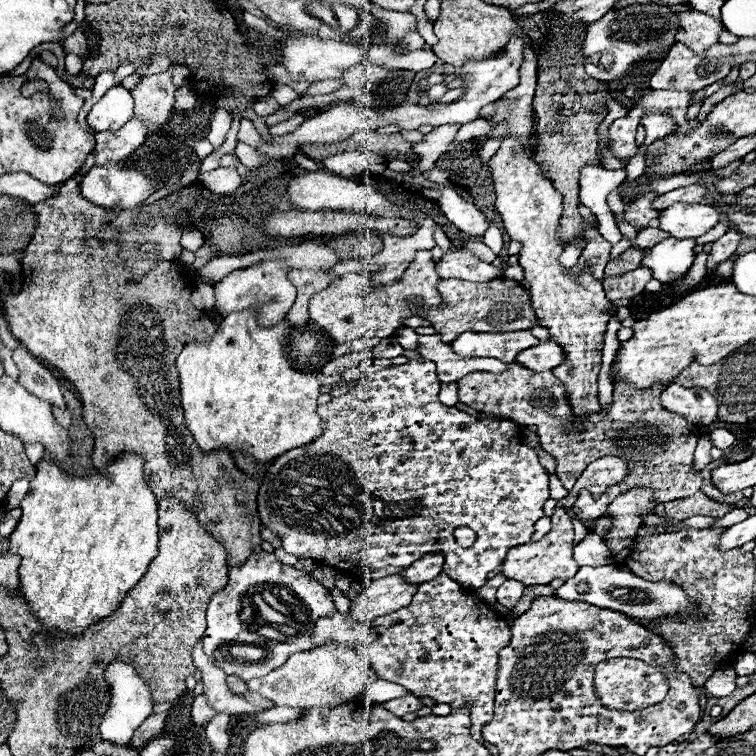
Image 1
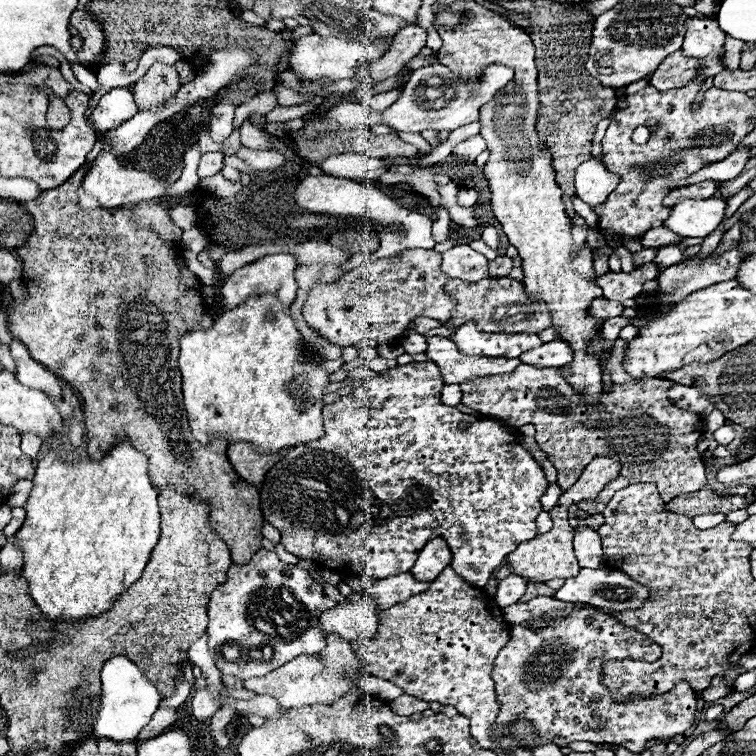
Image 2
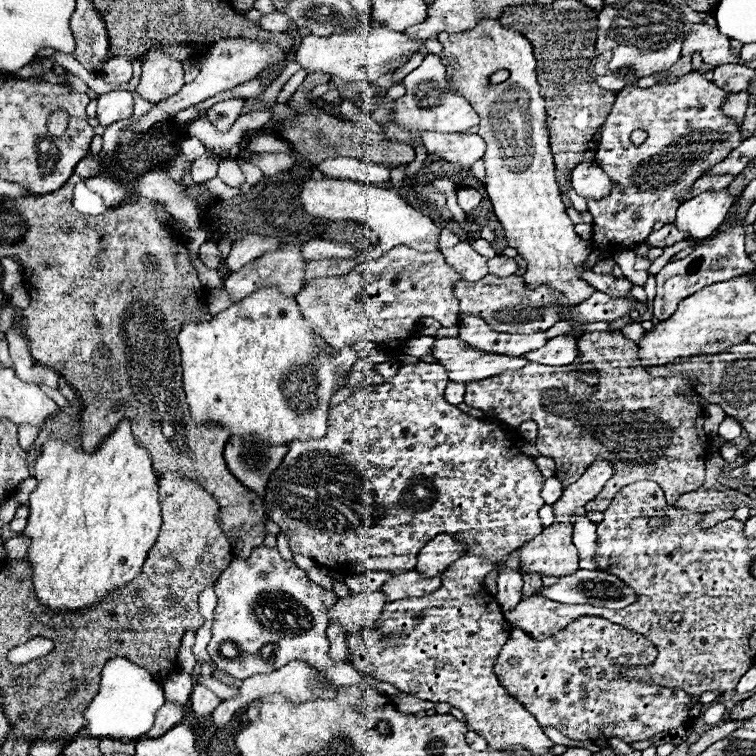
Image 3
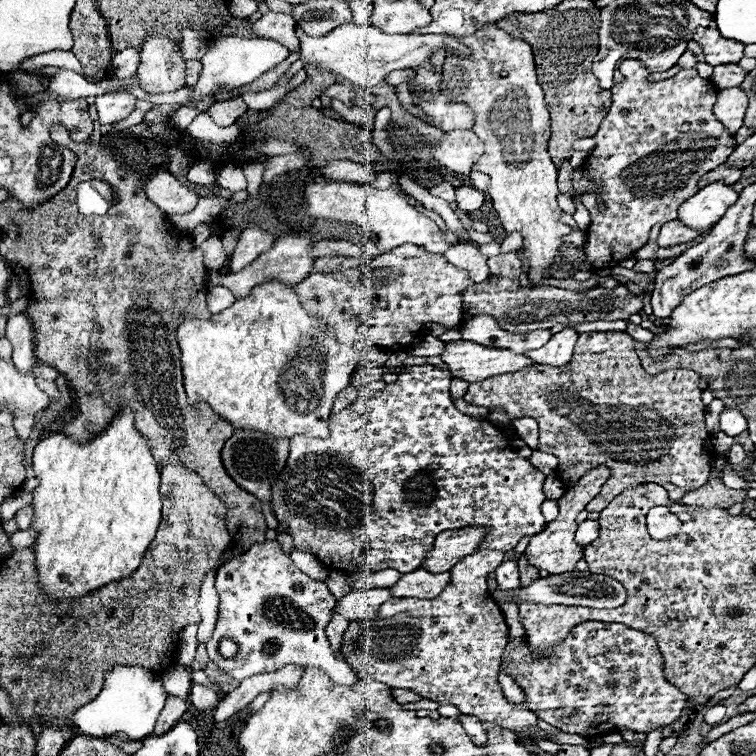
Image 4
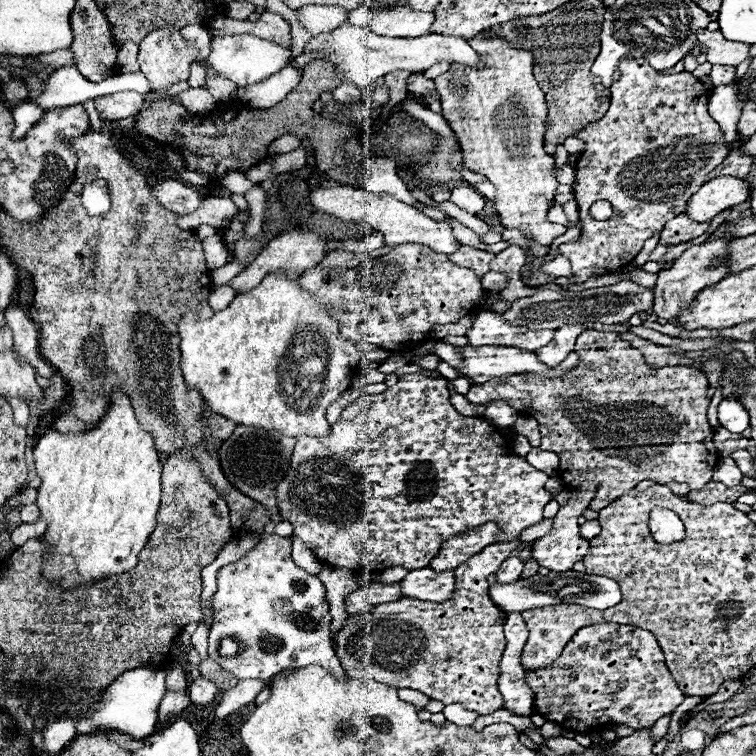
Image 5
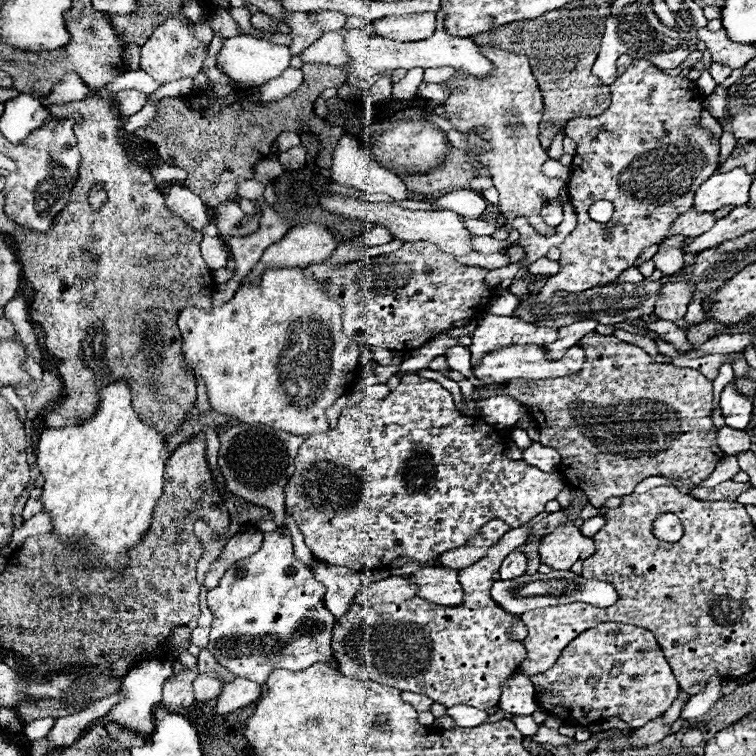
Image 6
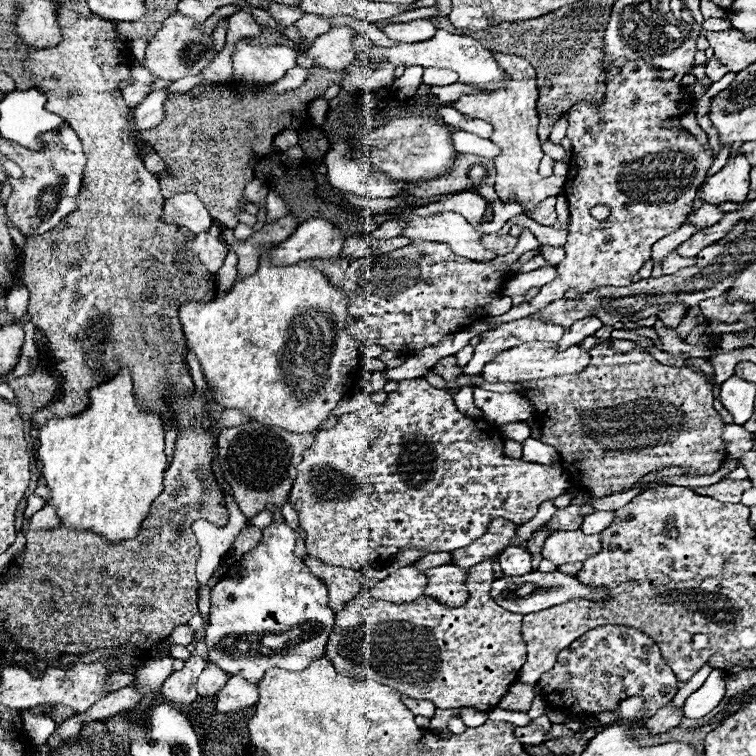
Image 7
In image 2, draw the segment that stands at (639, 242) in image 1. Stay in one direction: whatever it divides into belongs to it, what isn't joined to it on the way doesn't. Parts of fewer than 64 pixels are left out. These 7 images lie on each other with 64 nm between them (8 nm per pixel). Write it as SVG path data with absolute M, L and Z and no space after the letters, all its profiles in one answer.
M660 226L660 228L646 230L646 232L642 234L640 244L642 244L644 248L656 248L656 246L664 246L664 244L668 244L668 242L678 242L678 240L682 240L682 238L676 236L676 234L672 234L668 228Z

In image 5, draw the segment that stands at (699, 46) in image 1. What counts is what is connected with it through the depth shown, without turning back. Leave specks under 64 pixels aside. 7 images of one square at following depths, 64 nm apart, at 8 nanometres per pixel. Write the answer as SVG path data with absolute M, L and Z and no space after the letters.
M698 30L696 32L698 42L706 48L706 58L710 64L726 64L726 66L738 66L742 60L748 58L748 48L740 42L726 40L720 30Z

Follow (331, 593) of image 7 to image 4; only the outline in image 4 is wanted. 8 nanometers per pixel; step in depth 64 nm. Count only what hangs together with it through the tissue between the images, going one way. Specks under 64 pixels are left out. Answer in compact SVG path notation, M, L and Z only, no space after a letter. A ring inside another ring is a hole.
M330 572L330 574L328 574L326 586L328 586L330 592L336 596L336 600L340 600L344 594L350 592L350 586L348 586L346 580L348 580L348 578L346 578L342 572ZM332 614L332 622L326 626L326 634L328 634L328 640L330 640L332 652L336 656L340 654L340 642L342 642L346 628L348 628L348 622L342 622L342 618L338 614Z

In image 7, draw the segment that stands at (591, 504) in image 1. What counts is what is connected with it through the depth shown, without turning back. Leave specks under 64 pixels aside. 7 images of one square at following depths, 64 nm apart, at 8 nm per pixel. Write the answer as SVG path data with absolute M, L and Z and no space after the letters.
M612 338L598 340L598 344L588 350L590 364L580 374L560 376L560 378L544 378L540 382L518 382L520 388L516 392L522 398L526 398L528 402L532 402L532 406L536 408L536 416L534 418L540 424L540 430L542 430L540 440L544 444L550 444L550 446L556 448L556 452L562 458L562 468L570 474L572 482L578 488L584 488L586 492L590 492L594 498L604 498L604 496L610 496L610 494L616 494L616 492L628 492L628 490L632 490L632 486L642 476L646 476L650 472L656 472L656 470L662 470L662 468L670 468L670 466L682 466L686 470L692 470L694 472L692 476L706 476L706 474L716 472L720 468L722 460L726 458L726 448L724 448L724 442L722 442L722 428L726 424L718 418L716 410L712 408L712 402L714 402L712 382L708 382L702 374L698 374L698 372L694 372L690 368L678 368L676 370L676 366L664 366L652 354L648 354L642 348L634 348L634 350L628 350L628 352L616 352L610 346L610 342L612 342Z

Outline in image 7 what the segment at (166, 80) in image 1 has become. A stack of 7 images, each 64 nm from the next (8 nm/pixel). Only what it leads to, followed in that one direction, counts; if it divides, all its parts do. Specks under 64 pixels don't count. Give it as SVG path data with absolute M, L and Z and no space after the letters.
M176 12L174 16L168 16L164 20L164 26L150 38L148 48L144 52L144 68L148 68L152 74L156 74L160 80L180 80L184 76L200 74L212 60L216 52L212 50L212 38L198 30L198 24Z

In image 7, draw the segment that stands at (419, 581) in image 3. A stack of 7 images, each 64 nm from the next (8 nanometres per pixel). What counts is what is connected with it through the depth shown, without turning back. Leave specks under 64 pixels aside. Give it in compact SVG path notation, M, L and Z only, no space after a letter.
M444 564L436 568L428 568L424 574L428 578L424 596L436 598L440 604L446 604L450 608L462 606L466 602L468 598L468 588L464 584L466 570L454 564Z

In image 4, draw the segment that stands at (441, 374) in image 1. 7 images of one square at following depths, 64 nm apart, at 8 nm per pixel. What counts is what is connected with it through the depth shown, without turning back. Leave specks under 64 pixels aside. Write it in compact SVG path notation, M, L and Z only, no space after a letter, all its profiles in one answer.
M464 340L446 342L444 354L440 358L448 366L452 378L466 382L482 382L490 376L516 372L534 364L524 354L512 354L510 350L492 350Z

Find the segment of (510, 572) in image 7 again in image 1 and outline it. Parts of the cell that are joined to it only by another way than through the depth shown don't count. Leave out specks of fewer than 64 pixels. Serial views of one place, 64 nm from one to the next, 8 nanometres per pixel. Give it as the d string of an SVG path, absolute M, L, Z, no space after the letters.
M506 580L506 582L498 588L496 602L500 602L500 604L506 606L506 608L514 608L514 606L518 604L522 592L524 592L524 586L522 586L520 582L516 582L516 580Z

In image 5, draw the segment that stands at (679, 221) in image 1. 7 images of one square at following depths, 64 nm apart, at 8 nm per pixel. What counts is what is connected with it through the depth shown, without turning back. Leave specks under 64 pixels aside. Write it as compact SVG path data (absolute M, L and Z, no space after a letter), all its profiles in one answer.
M722 176L706 182L686 204L684 214L694 222L710 222L720 212L732 208L734 204L744 202L748 198L750 188L742 178Z

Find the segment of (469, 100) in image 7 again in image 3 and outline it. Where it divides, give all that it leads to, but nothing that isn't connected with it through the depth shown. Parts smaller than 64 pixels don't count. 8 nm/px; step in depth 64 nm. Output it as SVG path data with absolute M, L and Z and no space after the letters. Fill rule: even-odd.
M478 20L478 24L460 34L446 34L440 32L438 40L442 42L442 62L446 66L448 78L452 80L452 92L464 96L466 100L472 102L474 110L480 116L480 136L486 140L488 150L484 158L486 166L486 192L490 196L494 214L498 216L506 240L510 246L518 250L518 254L528 262L526 264L526 274L524 274L524 284L530 290L536 290L538 286L548 286L562 296L556 300L558 308L572 308L584 300L588 300L596 288L590 286L586 280L582 280L582 272L586 270L586 260L592 254L590 242L584 242L576 236L574 232L574 222L566 214L566 206L560 200L560 186L554 178L554 160L552 152L548 146L548 132L546 132L546 110L544 110L544 100L540 98L540 86L536 84L536 60L532 52L532 44L514 30L506 30L500 20ZM506 68L510 70L508 82L500 86L492 86L488 82L490 74L496 70Z

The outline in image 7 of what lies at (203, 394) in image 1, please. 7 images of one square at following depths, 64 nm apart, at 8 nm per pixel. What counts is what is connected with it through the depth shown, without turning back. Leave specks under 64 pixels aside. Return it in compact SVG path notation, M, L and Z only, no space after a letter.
M274 246L262 248L258 272L238 280L224 298L180 306L180 324L186 346L196 354L214 402L220 408L240 410L260 424L278 426L286 432L314 432L348 392L352 370L358 368L360 362L360 350L358 342L346 334L346 294L334 288L328 278L316 270L312 260L294 266L272 266L268 262L272 248Z

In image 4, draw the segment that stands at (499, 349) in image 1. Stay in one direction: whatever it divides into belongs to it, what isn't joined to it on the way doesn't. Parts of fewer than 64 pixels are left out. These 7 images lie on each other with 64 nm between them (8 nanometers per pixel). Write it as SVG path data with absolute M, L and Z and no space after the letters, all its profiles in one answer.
M472 316L462 326L462 340L476 342L480 346L504 348L516 354L524 354L528 350L542 348L550 340L550 330L534 330L530 334L510 334L500 330L496 320L490 316Z

